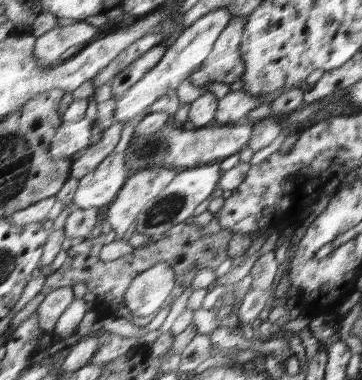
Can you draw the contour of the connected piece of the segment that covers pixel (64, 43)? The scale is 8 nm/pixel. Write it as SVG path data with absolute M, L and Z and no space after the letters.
M85 21L67 25L55 26L51 31L37 38L38 64L52 66L62 61L62 54L70 48L85 47L98 34L98 27Z

